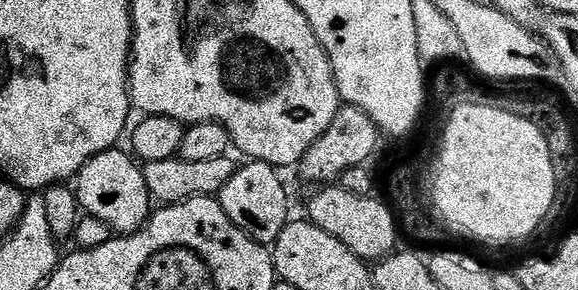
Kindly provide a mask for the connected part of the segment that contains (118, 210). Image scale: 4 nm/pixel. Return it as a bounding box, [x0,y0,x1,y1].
[76,149,152,235]

